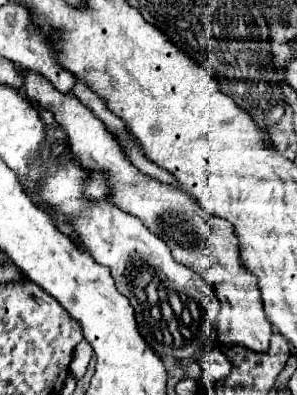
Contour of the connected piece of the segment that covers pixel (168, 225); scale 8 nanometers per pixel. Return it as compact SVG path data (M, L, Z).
M26 70L26 92L24 96L38 108L50 110L56 122L66 130L68 142L74 154L88 168L98 168L110 172L110 188L114 192L114 204L120 210L134 214L140 218L150 232L162 238L172 250L174 260L198 272L212 284L216 296L220 300L220 314L216 320L218 338L224 344L242 344L254 352L266 352L272 336L272 324L266 320L262 298L258 286L254 284L254 276L242 268L242 256L238 252L238 240L234 240L234 230L230 224L206 210L182 188L172 184L162 184L146 174L142 174L132 162L126 158L120 144L106 130L102 120L98 120L78 98L58 92L44 76Z

